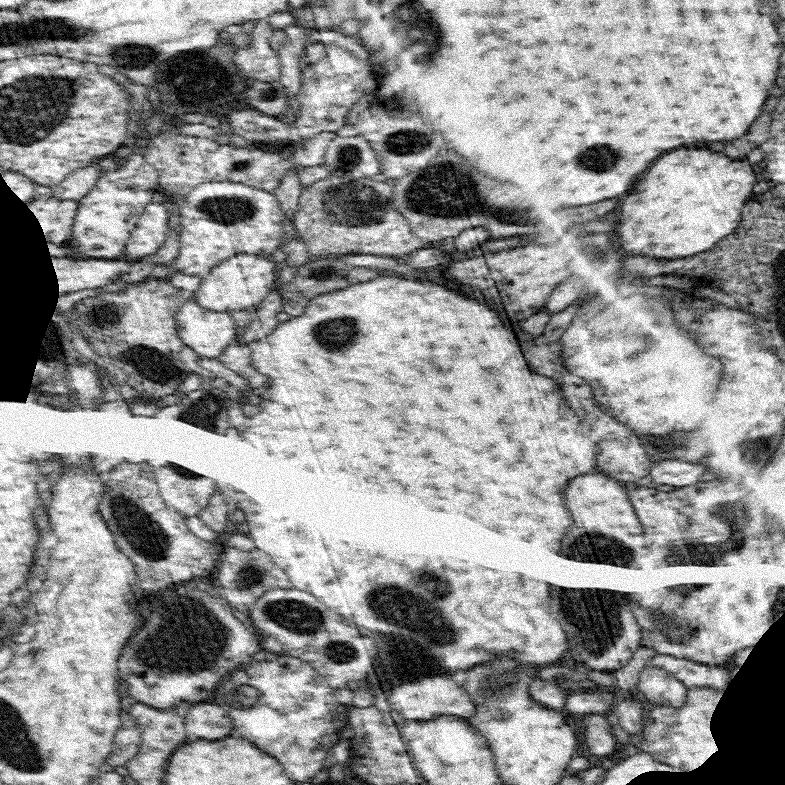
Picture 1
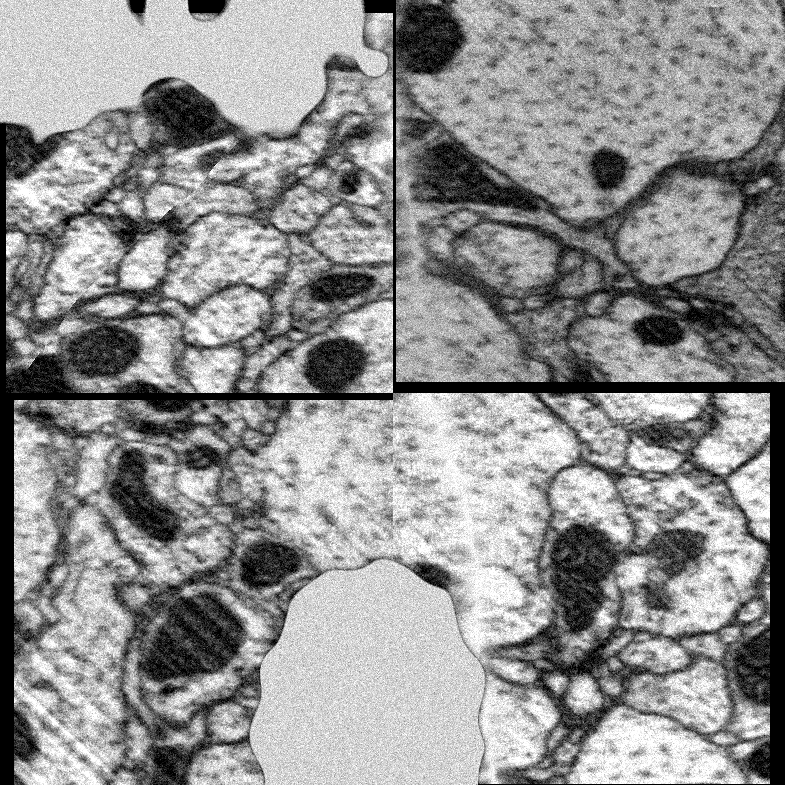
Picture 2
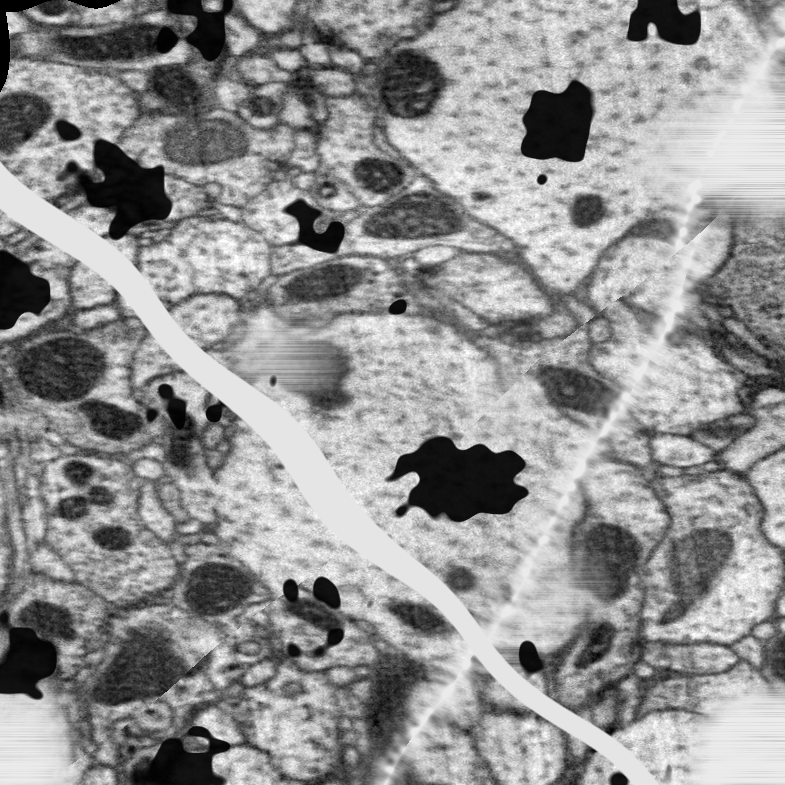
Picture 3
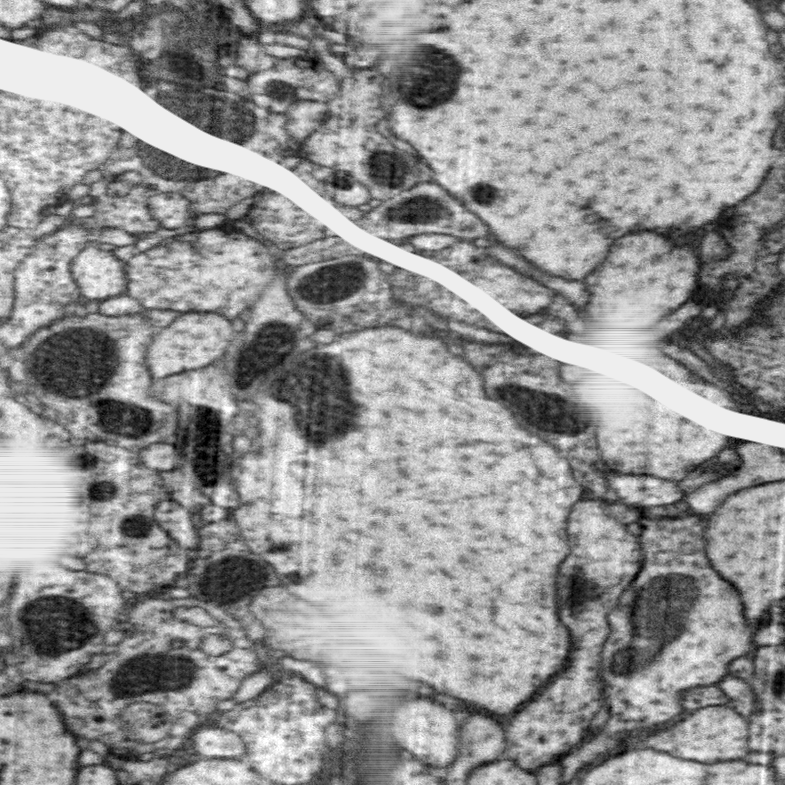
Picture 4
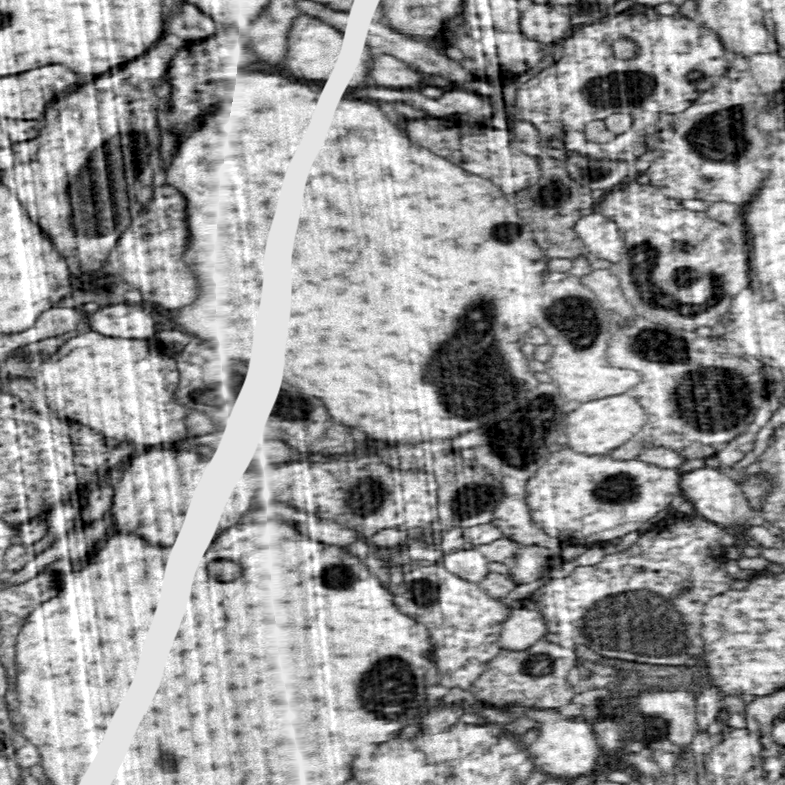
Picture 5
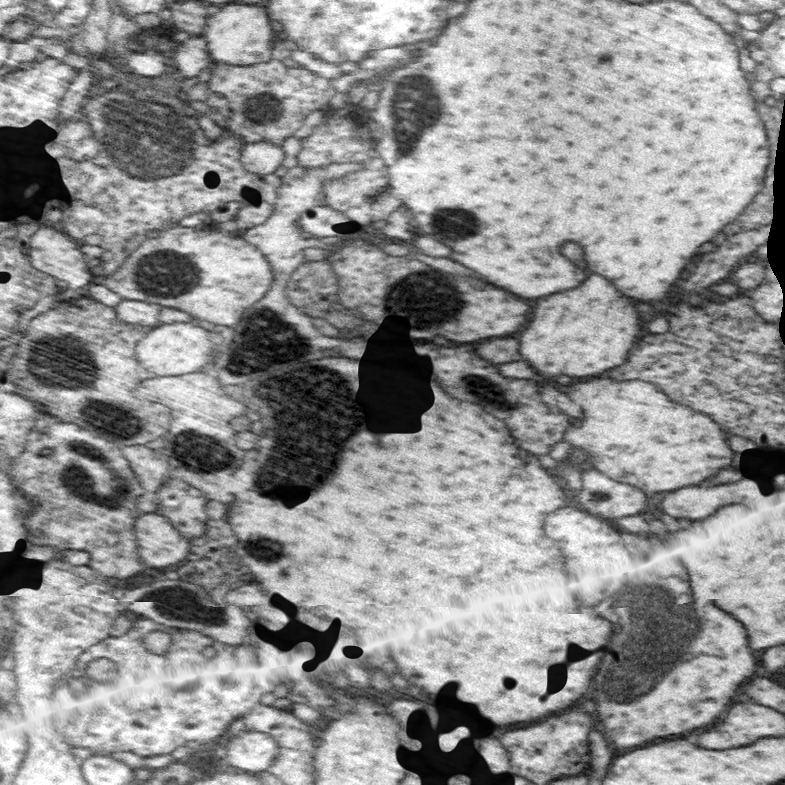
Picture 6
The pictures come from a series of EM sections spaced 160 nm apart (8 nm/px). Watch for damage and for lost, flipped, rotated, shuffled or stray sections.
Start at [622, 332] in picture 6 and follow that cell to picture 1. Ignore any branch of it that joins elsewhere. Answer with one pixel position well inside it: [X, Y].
[690, 201]

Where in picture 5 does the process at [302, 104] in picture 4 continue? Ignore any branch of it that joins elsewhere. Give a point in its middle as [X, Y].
[521, 628]

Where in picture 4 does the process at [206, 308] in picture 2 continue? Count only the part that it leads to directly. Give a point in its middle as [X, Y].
[191, 342]

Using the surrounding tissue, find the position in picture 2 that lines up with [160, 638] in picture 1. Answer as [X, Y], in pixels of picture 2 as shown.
[177, 629]

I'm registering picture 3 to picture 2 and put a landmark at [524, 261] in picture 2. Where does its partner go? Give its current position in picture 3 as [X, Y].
[512, 290]

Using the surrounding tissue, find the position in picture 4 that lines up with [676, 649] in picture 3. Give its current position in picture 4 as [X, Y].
[648, 684]

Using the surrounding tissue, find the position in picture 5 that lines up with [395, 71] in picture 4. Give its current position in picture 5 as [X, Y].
[426, 702]

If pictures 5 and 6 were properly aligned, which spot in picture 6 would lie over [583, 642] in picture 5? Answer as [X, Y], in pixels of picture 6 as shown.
[216, 125]

